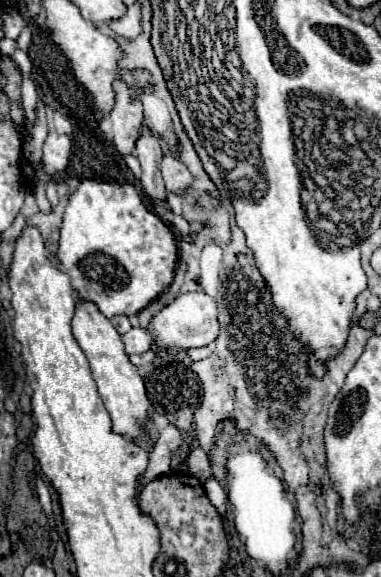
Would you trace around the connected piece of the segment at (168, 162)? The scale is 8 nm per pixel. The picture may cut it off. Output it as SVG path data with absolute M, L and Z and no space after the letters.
M166 154L162 160L162 176L166 182L166 190L176 192L176 194L184 194L192 186L192 180L194 180L188 168L170 154Z

